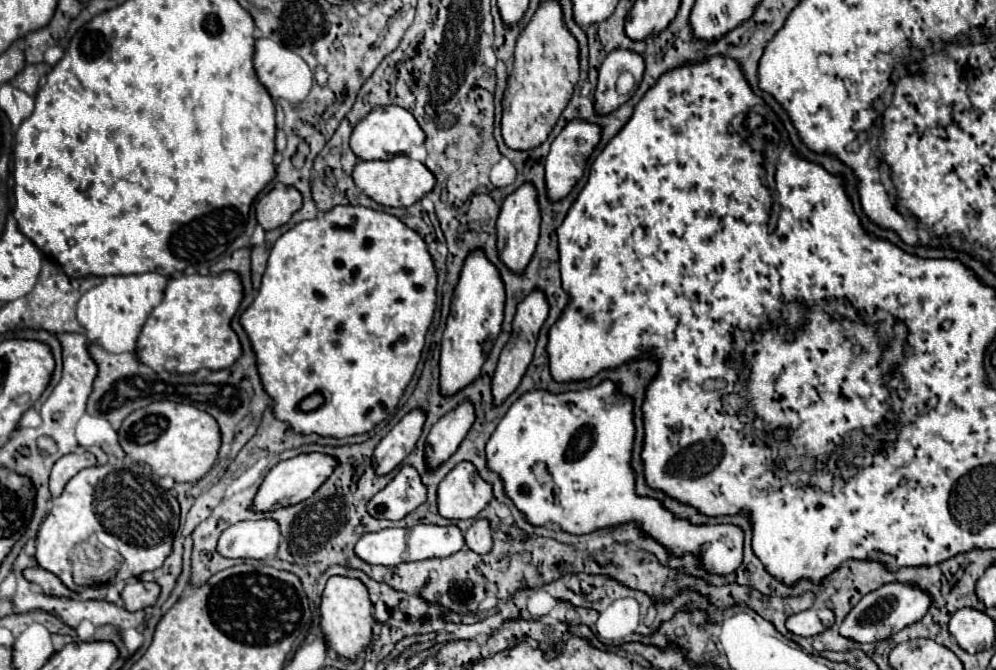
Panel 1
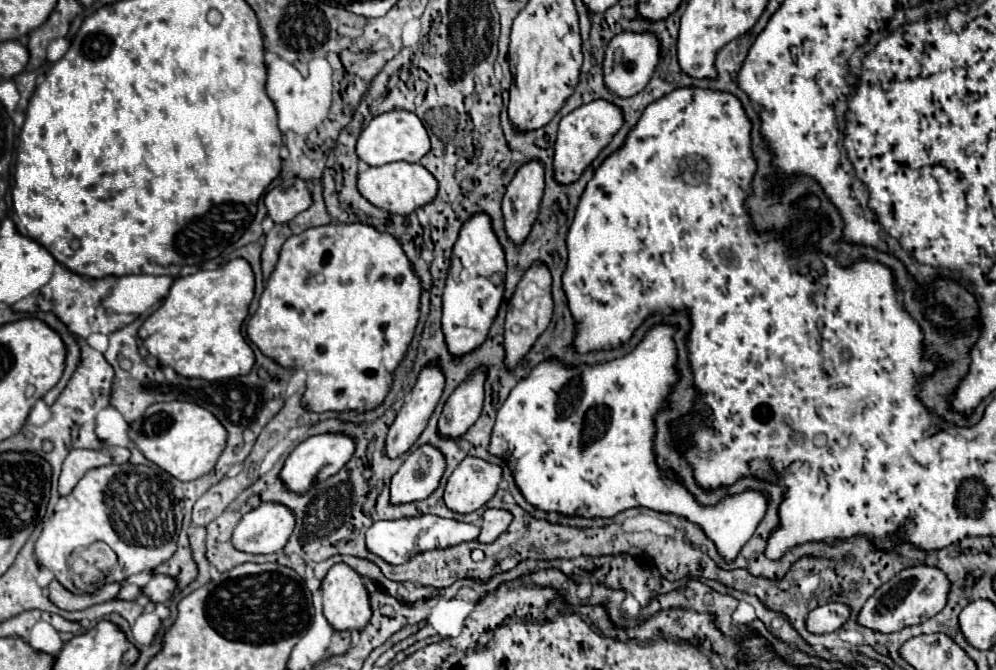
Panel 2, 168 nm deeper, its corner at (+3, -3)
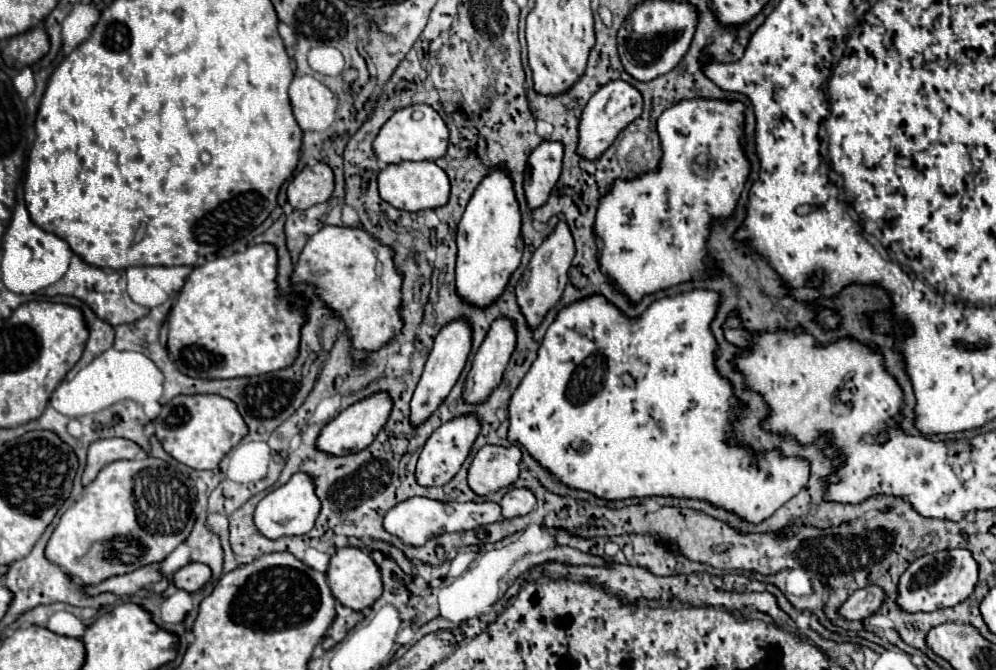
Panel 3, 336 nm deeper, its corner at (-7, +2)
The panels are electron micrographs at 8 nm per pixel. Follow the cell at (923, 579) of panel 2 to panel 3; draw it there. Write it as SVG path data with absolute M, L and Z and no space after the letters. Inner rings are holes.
M950 549L916 559L898 585L898 605L908 613L936 611L962 603L978 583L978 563L968 549Z

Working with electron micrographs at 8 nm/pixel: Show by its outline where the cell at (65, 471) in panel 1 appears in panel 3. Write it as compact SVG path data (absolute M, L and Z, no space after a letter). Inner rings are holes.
M120 437L98 439L88 449L88 463L86 463L82 483L84 485L92 483L96 479L96 475L100 473L100 469L106 467L108 463L114 463L120 459L136 459L140 451L142 451L142 447L138 443L132 443L130 439L120 439Z

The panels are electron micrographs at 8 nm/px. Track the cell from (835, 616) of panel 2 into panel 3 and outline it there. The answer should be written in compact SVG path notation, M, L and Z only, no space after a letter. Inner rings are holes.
M868 585L846 599L846 603L840 607L840 615L846 619L866 619L882 607L884 599L886 591L882 587Z

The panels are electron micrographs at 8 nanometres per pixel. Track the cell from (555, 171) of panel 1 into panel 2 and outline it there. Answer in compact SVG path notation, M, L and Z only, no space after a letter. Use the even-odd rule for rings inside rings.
M594 100L564 116L560 120L558 138L554 144L554 180L558 180L558 184L572 184L574 180L578 180L588 164L612 140L622 122L622 112L606 100Z

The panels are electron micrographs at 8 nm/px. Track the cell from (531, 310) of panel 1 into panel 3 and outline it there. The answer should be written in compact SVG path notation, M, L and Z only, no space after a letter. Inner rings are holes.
M558 221L556 229L544 239L544 243L534 251L528 271L522 275L520 283L516 285L516 297L518 297L518 305L528 321L530 327L538 327L540 321L544 319L544 315L548 313L550 307L554 307L568 283L568 269L572 263L572 255L576 253L574 247L574 239L570 233L570 227L566 221Z

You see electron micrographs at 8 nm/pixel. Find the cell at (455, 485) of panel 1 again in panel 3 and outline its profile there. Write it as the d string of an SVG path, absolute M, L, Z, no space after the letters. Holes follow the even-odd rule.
M484 445L468 469L468 483L478 495L494 493L512 485L520 475L522 453L516 445Z

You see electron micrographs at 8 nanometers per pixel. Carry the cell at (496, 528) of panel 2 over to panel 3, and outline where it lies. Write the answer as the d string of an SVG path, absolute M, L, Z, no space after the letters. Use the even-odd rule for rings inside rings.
M520 487L520 489L510 489L504 499L502 499L502 517L512 519L520 515L528 515L536 507L536 497L530 489Z

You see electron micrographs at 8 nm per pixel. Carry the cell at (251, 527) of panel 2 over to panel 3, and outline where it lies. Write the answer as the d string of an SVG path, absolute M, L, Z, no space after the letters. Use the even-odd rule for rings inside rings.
M296 473L290 481L274 491L270 491L256 507L254 523L258 531L268 539L278 539L284 535L304 535L314 527L314 521L320 513L320 499L316 495L316 483L308 473Z

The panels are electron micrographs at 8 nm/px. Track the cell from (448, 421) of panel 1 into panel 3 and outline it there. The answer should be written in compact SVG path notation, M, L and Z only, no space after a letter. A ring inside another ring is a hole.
M500 317L490 325L490 331L480 345L472 369L464 383L464 399L468 403L482 403L488 399L492 389L502 381L502 373L516 349L514 321Z

